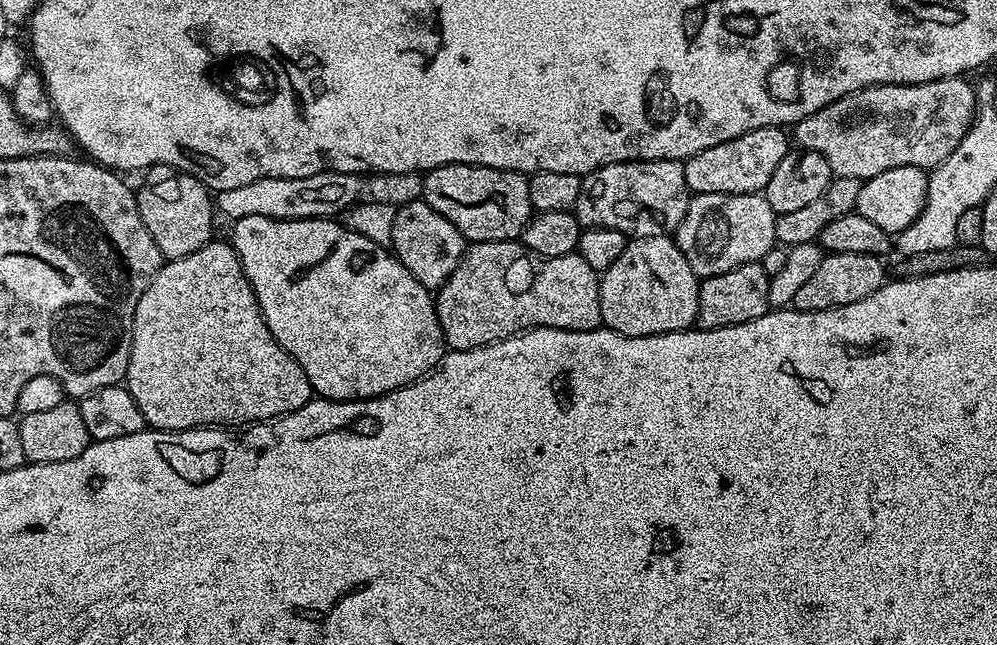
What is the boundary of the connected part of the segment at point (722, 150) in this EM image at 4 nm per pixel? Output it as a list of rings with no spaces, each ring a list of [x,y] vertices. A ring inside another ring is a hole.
[[[759,128],[750,130],[730,142],[710,146],[689,160],[683,161],[686,186],[695,194],[760,194],[770,182],[778,162],[786,158],[790,150],[790,136],[784,128]]]

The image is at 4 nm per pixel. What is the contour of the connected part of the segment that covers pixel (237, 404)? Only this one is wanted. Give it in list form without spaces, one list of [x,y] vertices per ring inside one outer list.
[[[219,238],[213,239],[202,250],[194,250],[194,254],[186,254],[177,260],[161,263],[158,274],[154,274],[152,281],[146,286],[142,298],[138,298],[138,310],[134,310],[134,326],[132,327],[132,349],[126,387],[138,402],[138,410],[142,410],[144,423],[149,429],[161,432],[185,432],[187,428],[206,428],[209,426],[251,426],[261,422],[274,420],[278,416],[285,416],[287,412],[298,410],[306,406],[313,399],[314,393],[302,366],[298,366],[296,359],[270,334],[264,321],[262,310],[256,301],[256,291],[252,283],[246,278],[242,270],[242,262],[238,254],[230,246],[226,246]]]

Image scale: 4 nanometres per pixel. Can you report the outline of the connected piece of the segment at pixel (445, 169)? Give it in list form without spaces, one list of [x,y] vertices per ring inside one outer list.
[[[447,164],[423,173],[422,199],[442,218],[454,222],[465,241],[520,240],[534,215],[530,202],[528,176],[522,172],[504,172],[501,168],[480,168],[477,164]]]

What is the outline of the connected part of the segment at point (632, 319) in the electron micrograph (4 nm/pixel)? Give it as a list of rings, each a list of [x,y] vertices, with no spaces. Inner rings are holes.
[[[671,235],[638,236],[629,239],[626,250],[600,276],[600,318],[603,327],[624,336],[661,336],[667,332],[682,332],[696,324],[700,280],[690,270],[690,262],[682,254]]]

